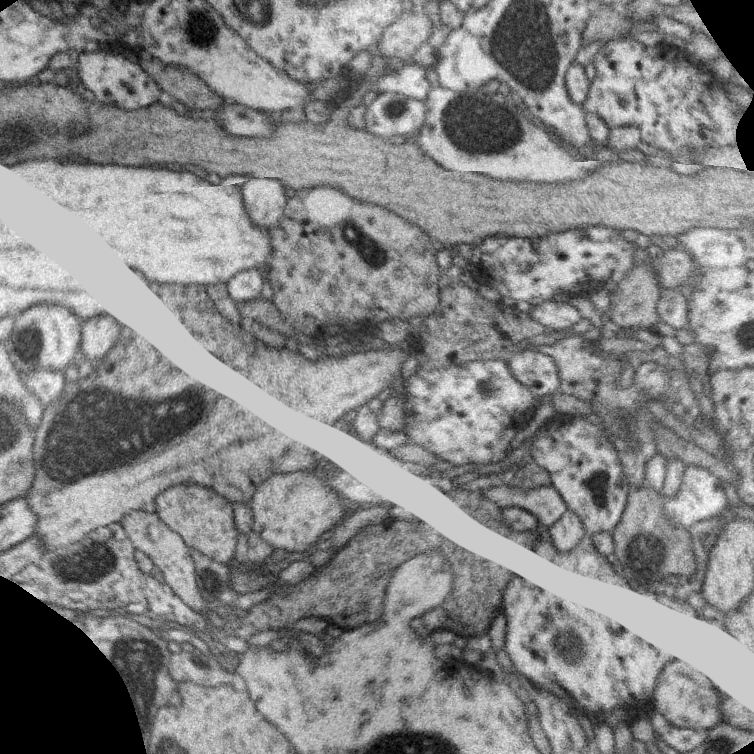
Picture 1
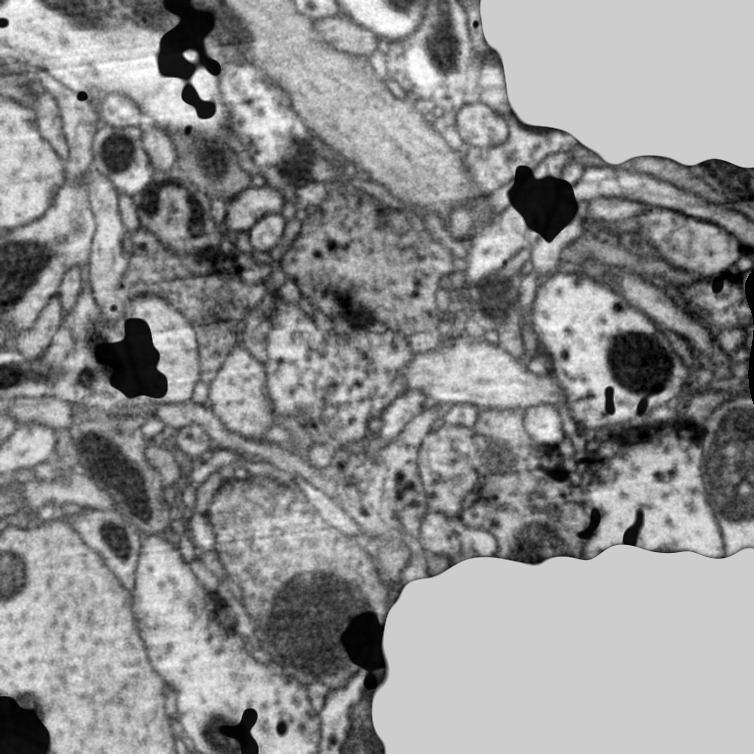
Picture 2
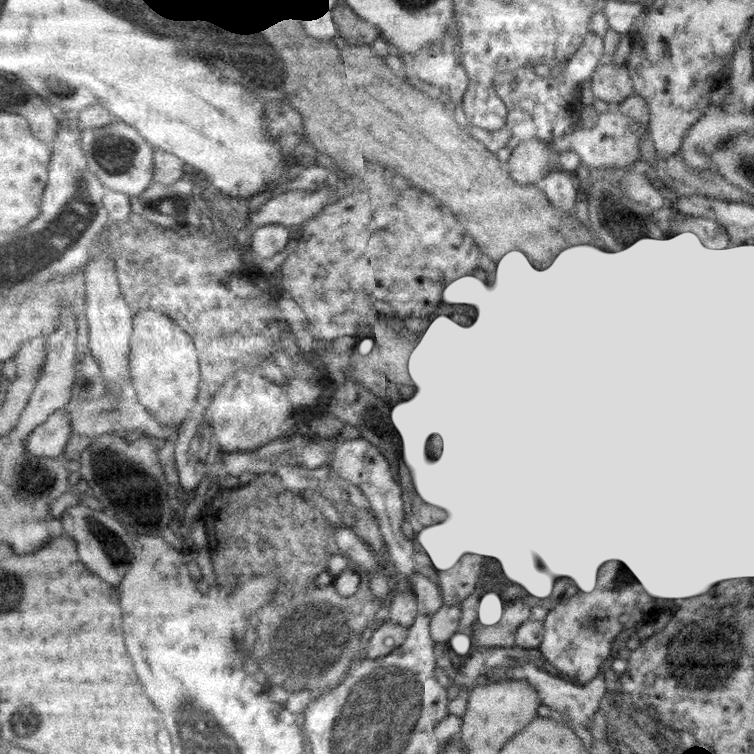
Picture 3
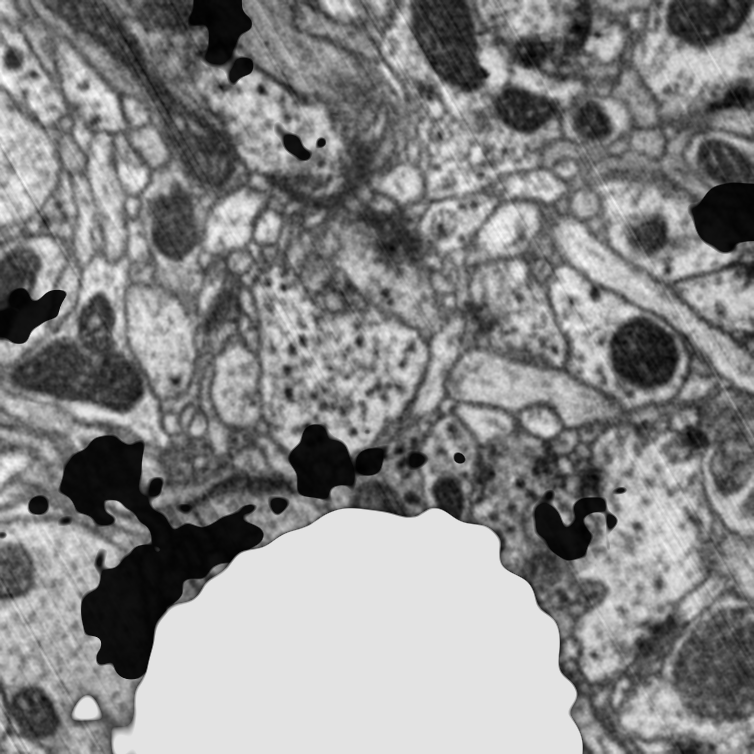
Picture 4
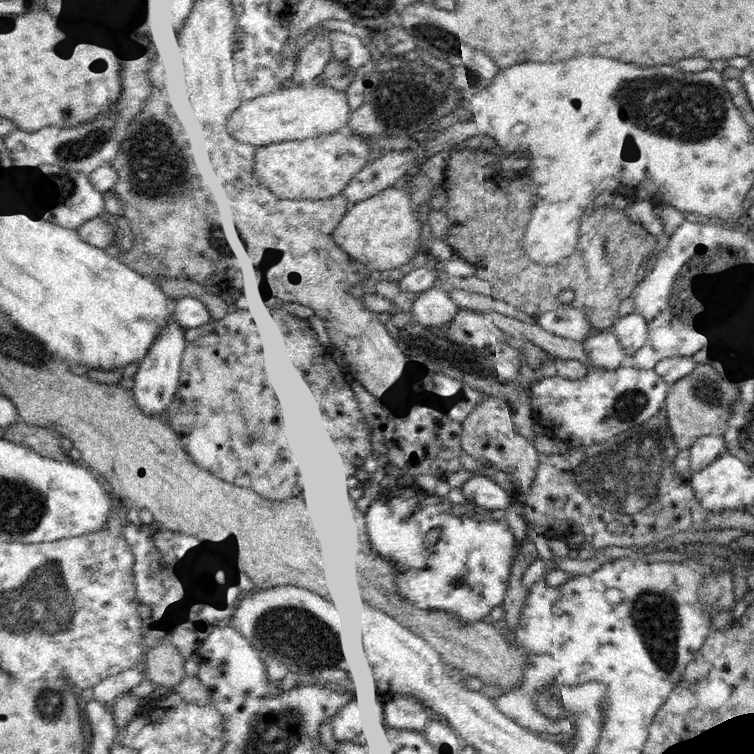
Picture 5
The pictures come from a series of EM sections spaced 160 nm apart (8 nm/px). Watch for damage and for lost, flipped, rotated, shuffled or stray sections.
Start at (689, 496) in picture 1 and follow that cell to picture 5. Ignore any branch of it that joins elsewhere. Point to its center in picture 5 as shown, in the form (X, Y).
(729, 484)

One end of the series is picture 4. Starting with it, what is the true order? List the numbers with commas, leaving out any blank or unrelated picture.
4, 2, 3, 5, 1

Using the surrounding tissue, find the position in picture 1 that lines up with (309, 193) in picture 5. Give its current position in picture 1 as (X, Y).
(210, 497)

